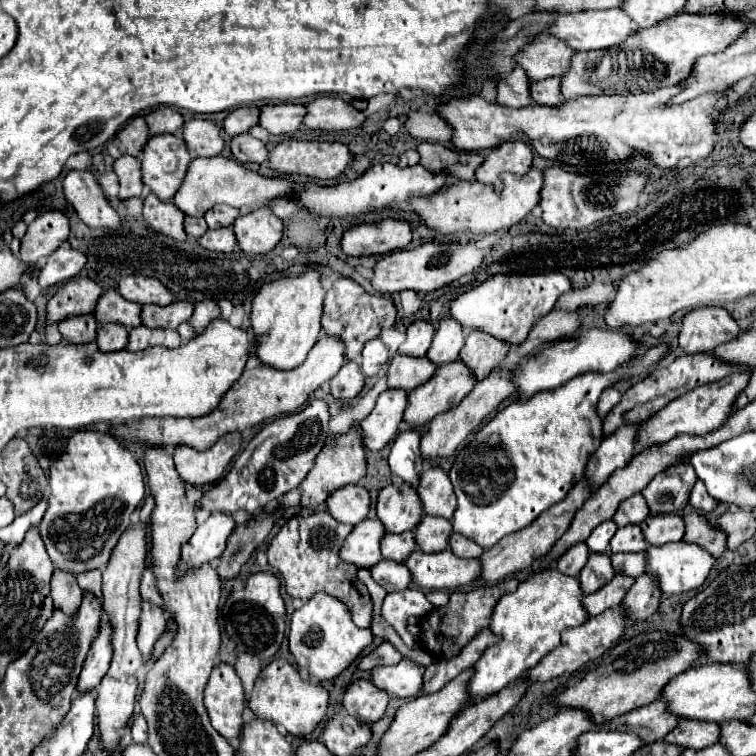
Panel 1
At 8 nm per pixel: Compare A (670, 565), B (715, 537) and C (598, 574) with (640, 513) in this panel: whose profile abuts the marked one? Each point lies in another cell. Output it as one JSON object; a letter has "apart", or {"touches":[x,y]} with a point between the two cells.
{"A":"apart","B":"apart","C":"apart"}

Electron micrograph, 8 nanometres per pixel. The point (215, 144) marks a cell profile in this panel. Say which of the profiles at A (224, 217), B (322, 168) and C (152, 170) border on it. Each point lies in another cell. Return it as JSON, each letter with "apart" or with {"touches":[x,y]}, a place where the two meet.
{"A":"apart","B":"apart","C":{"touches":[185,144]}}

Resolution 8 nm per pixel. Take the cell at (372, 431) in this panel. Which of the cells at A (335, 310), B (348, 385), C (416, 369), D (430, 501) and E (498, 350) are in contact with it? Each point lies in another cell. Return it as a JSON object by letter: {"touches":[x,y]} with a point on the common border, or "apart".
{"A":"apart","B":"apart","C":{"touches":[397,388]},"D":"apart","E":"apart"}

